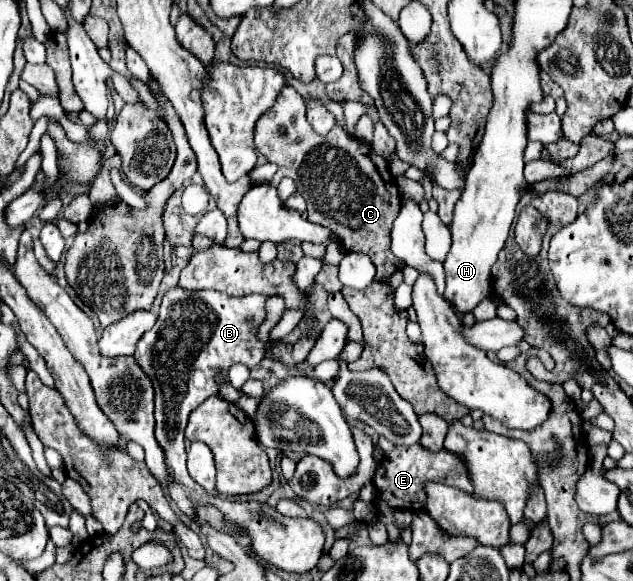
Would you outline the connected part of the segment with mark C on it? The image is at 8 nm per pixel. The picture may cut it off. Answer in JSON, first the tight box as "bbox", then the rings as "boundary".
{"bbox":[256,87,402,281],"boundary":[[[284,87],[276,105],[258,119],[256,149],[278,165],[270,185],[278,187],[282,177],[290,177],[308,203],[308,219],[334,231],[346,251],[370,255],[378,267],[376,279],[382,281],[402,267],[402,261],[390,253],[390,231],[400,213],[400,195],[388,163],[338,125],[326,137],[318,135],[304,115],[302,95],[294,87]]]}

